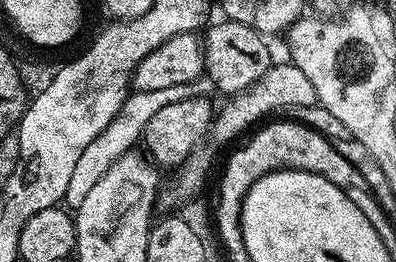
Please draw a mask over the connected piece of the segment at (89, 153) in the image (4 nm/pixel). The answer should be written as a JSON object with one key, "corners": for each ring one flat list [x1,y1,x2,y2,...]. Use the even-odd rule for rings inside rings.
{"corners":[[202,75,193,82,183,85,173,85,170,88,143,90,130,92,119,113,112,118,110,125,107,125,103,132,95,137,87,148,83,149,83,154,79,157,78,164,75,165,74,173,71,176,70,184,67,187,64,204,71,209,75,209,83,203,84,198,91,193,91,188,103,177,103,173,114,164,119,157,132,150,144,134,147,122,151,121,166,105,172,102,185,101,188,97,212,98,217,93,216,85,206,75]]}

